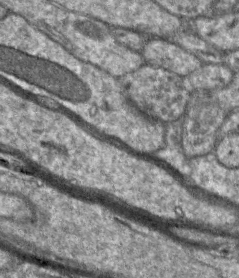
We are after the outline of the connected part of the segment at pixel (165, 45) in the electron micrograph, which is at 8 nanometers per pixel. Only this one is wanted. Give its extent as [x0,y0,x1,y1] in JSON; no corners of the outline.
[140,38,203,79]

